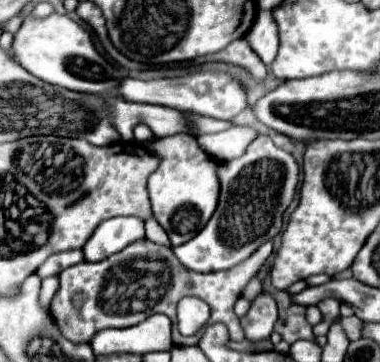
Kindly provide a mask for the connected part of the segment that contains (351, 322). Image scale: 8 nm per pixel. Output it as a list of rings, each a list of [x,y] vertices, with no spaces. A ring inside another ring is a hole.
[[[354,315],[340,319],[340,323],[342,323],[342,327],[344,327],[344,331],[346,331],[346,335],[348,335],[350,341],[358,341],[358,339],[362,337],[362,327],[364,327],[364,323],[362,323],[360,319],[356,319]]]

